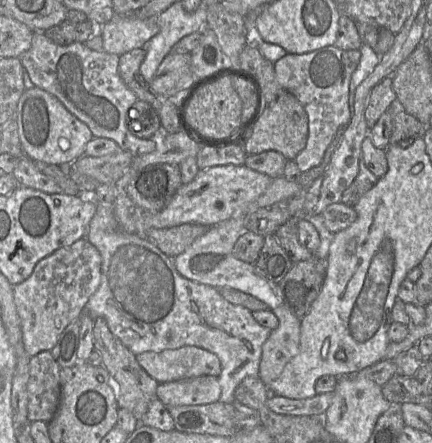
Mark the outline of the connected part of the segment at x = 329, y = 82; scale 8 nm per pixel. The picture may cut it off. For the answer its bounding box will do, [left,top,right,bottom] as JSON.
[274,45,361,171]

